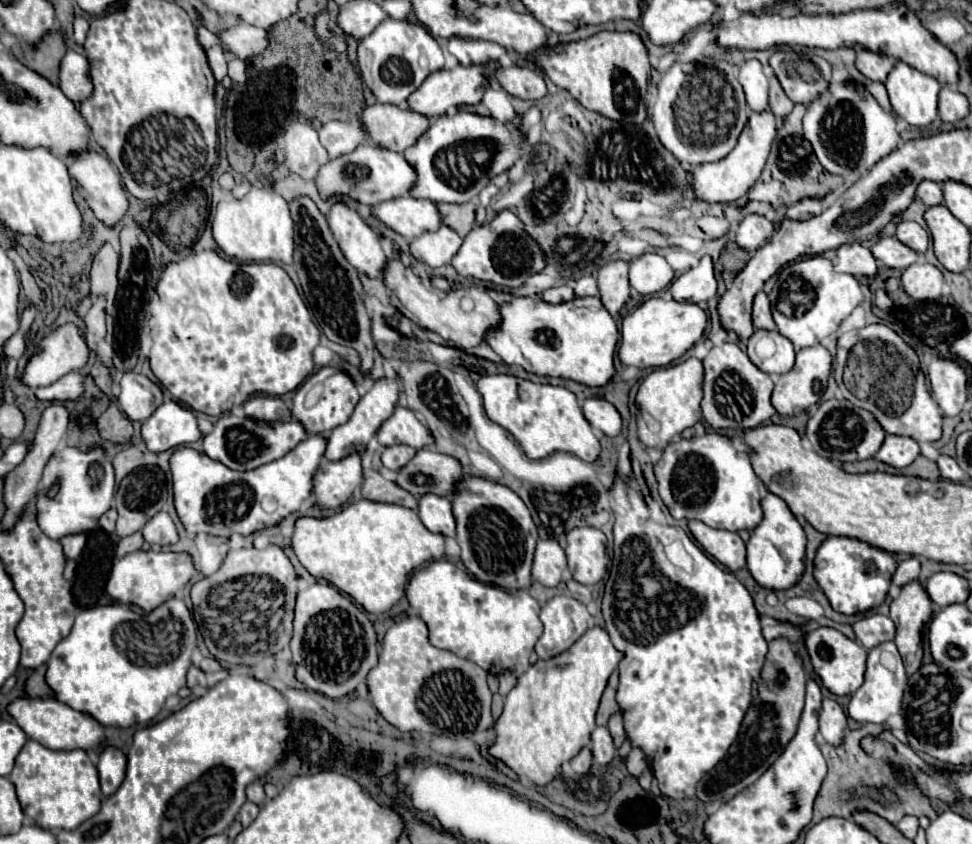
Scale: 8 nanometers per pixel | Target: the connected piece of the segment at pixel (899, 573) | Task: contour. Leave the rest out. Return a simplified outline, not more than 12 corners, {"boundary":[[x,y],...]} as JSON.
{"boundary":[[917,557],[901,561],[893,583],[901,587],[919,577]]}

